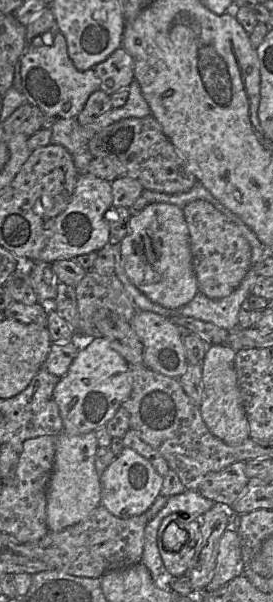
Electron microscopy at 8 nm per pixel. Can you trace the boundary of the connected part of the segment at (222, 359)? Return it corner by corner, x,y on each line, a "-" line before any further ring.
210,345
202,362
204,384
202,419
208,430
230,446
237,446
250,438
249,423
235,370
236,351
228,345

